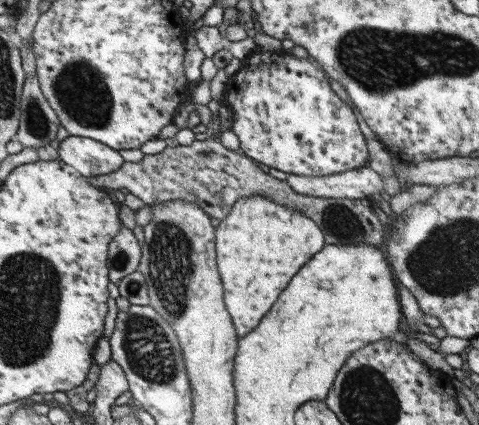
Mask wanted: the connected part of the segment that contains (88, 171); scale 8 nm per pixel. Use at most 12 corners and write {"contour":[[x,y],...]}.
{"contour":[[73,135],[60,141],[63,163],[87,178],[121,169],[119,152]]}

